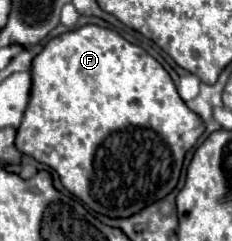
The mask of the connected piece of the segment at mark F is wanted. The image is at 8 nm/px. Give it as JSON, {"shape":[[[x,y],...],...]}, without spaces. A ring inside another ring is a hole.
{"shape":[[[85,25],[85,27],[79,27],[75,31],[69,31],[69,33],[63,33],[55,39],[51,39],[43,51],[33,59],[33,69],[31,69],[31,77],[33,77],[33,87],[31,87],[31,99],[29,99],[29,105],[25,109],[25,115],[23,115],[23,121],[17,129],[17,149],[21,153],[27,153],[31,157],[35,157],[37,161],[53,167],[59,177],[61,177],[61,183],[67,191],[71,191],[73,195],[77,195],[83,203],[87,203],[93,211],[97,213],[103,213],[107,217],[129,217],[133,213],[139,213],[143,207],[167,197],[177,181],[179,181],[179,173],[181,173],[181,167],[183,167],[183,159],[185,159],[185,153],[197,143],[197,139],[203,135],[205,127],[203,127],[203,121],[199,119],[197,113],[193,113],[185,101],[179,97],[177,89],[175,89],[175,83],[173,79],[169,77],[169,73],[163,69],[163,65],[153,59],[145,49],[125,41],[119,33],[111,31],[111,29],[105,29],[105,27],[97,27],[97,25]]]}

